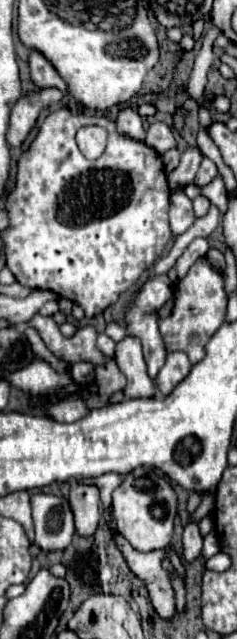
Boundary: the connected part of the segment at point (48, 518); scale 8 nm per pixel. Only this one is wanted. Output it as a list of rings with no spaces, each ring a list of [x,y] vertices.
[[[34,493],[32,519],[34,519],[34,543],[46,551],[46,547],[68,547],[74,535],[74,519],[70,505],[64,497]]]

